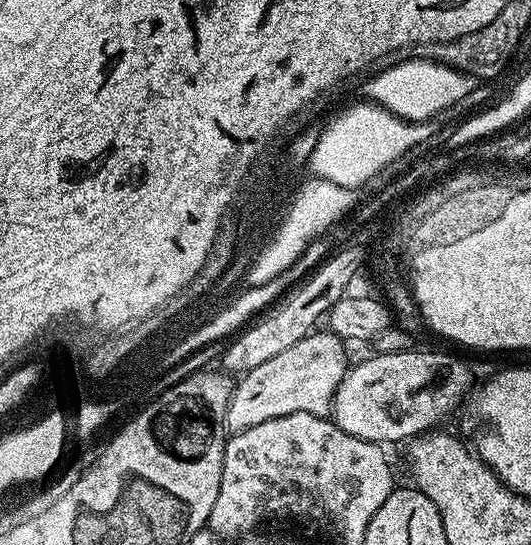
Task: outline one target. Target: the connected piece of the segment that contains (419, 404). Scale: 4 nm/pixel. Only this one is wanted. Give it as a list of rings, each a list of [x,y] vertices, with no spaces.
[[[410,350],[407,352],[400,352],[399,354],[369,354],[366,360],[361,360],[357,365],[350,367],[346,371],[343,382],[337,387],[337,393],[333,395],[333,406],[331,409],[331,419],[334,424],[338,424],[343,430],[347,430],[347,434],[353,434],[355,438],[363,438],[367,442],[372,444],[379,444],[382,446],[390,446],[389,444],[397,444],[402,442],[408,442],[415,436],[420,436],[430,430],[436,429],[437,424],[444,416],[449,416],[457,408],[457,403],[461,399],[470,395],[471,389],[474,387],[475,379],[473,380],[473,372],[464,364],[461,360],[456,360],[453,356],[448,356],[445,352],[416,352],[416,350]]]

